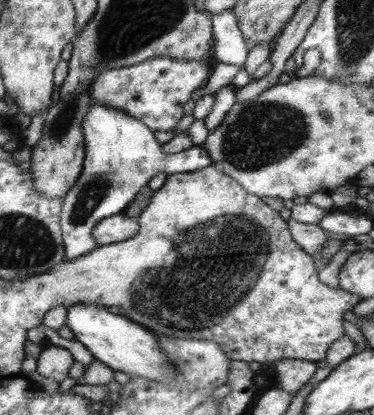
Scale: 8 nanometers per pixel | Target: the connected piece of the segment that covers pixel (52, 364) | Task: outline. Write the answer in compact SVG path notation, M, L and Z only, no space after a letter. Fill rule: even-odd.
M55 345L43 346L37 359L36 371L59 384L68 377L71 365L75 361L67 349Z

